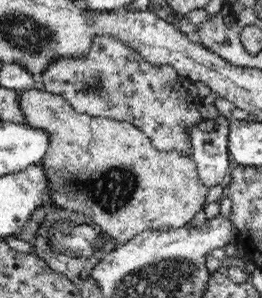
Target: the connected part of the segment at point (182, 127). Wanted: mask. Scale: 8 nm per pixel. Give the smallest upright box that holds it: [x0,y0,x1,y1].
[41,35,203,158]

